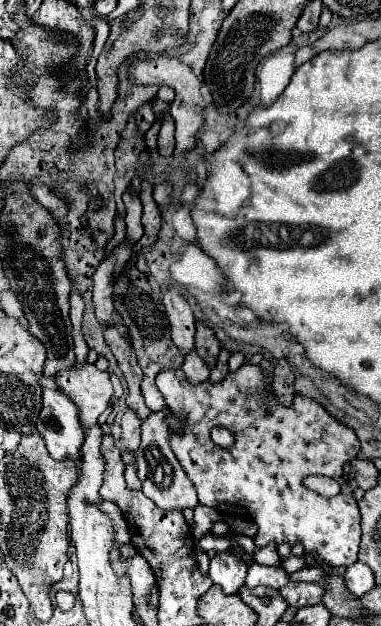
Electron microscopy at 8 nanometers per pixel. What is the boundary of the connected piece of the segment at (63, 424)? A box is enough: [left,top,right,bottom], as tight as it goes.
[36,388,84,460]

